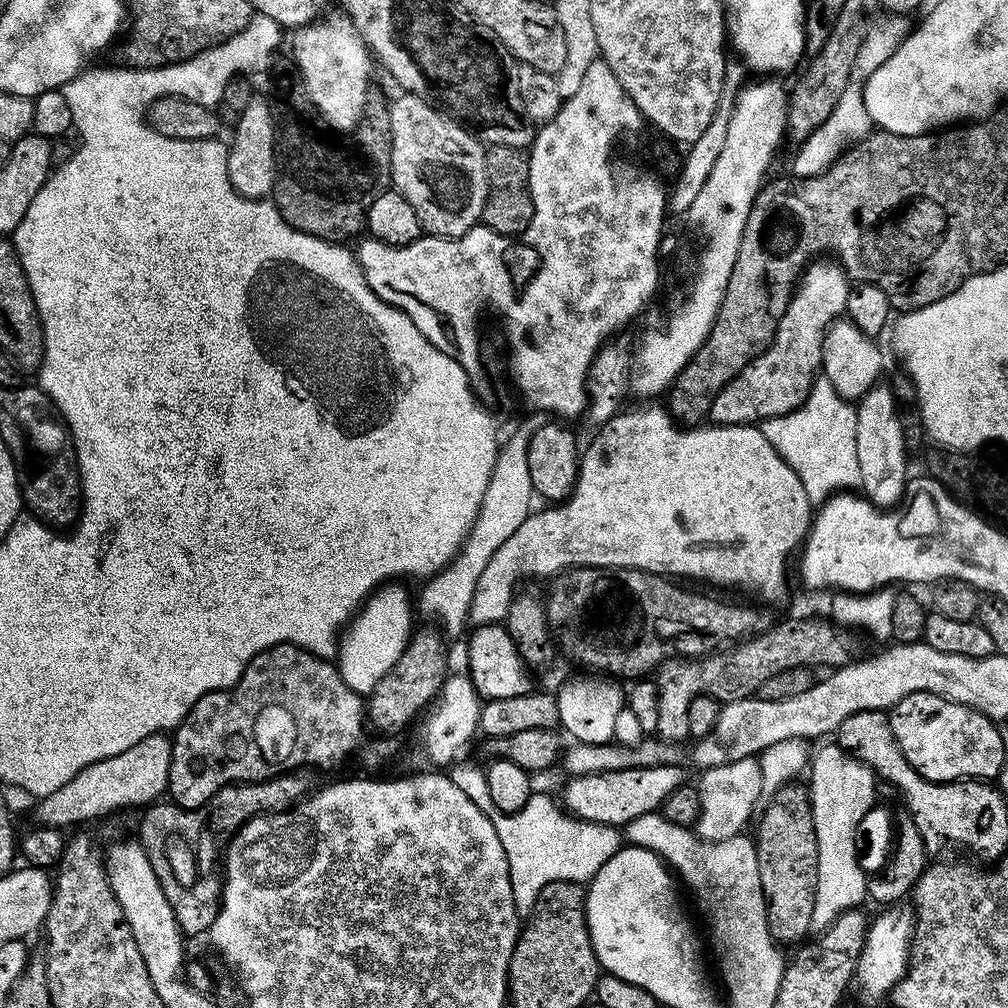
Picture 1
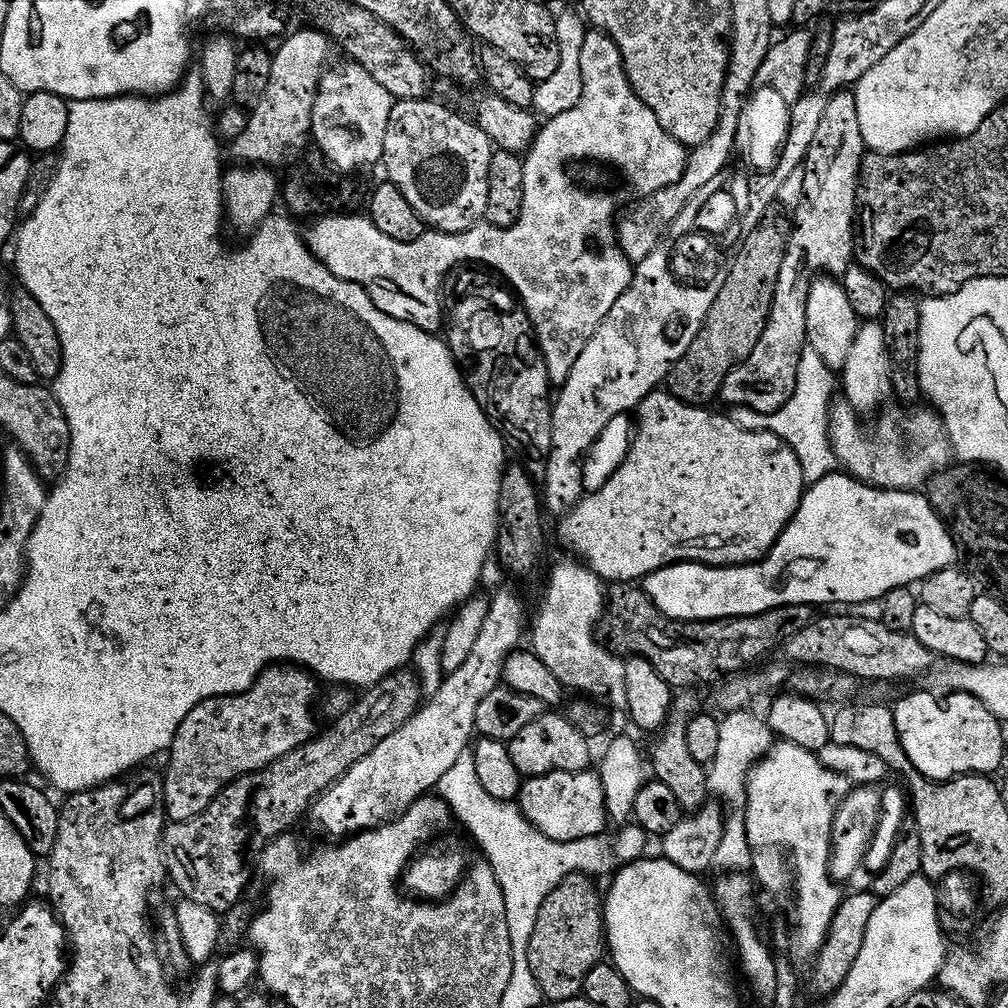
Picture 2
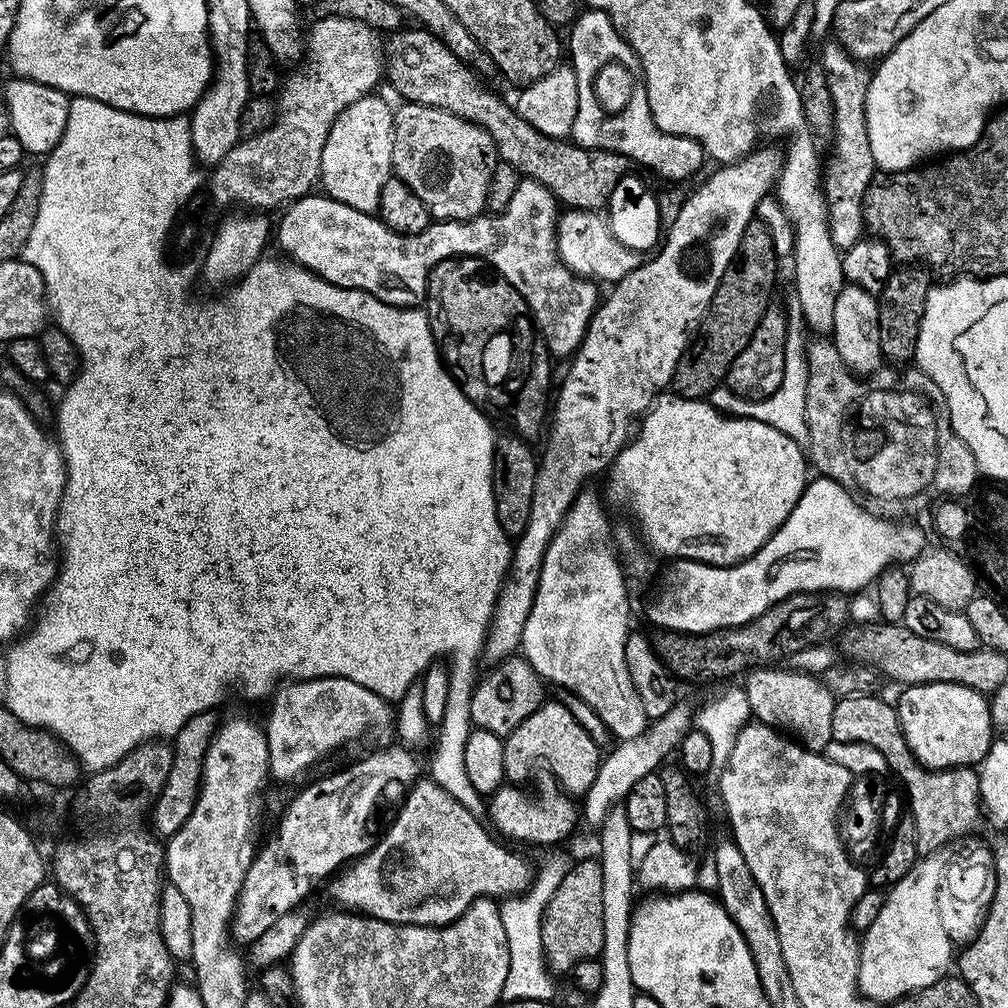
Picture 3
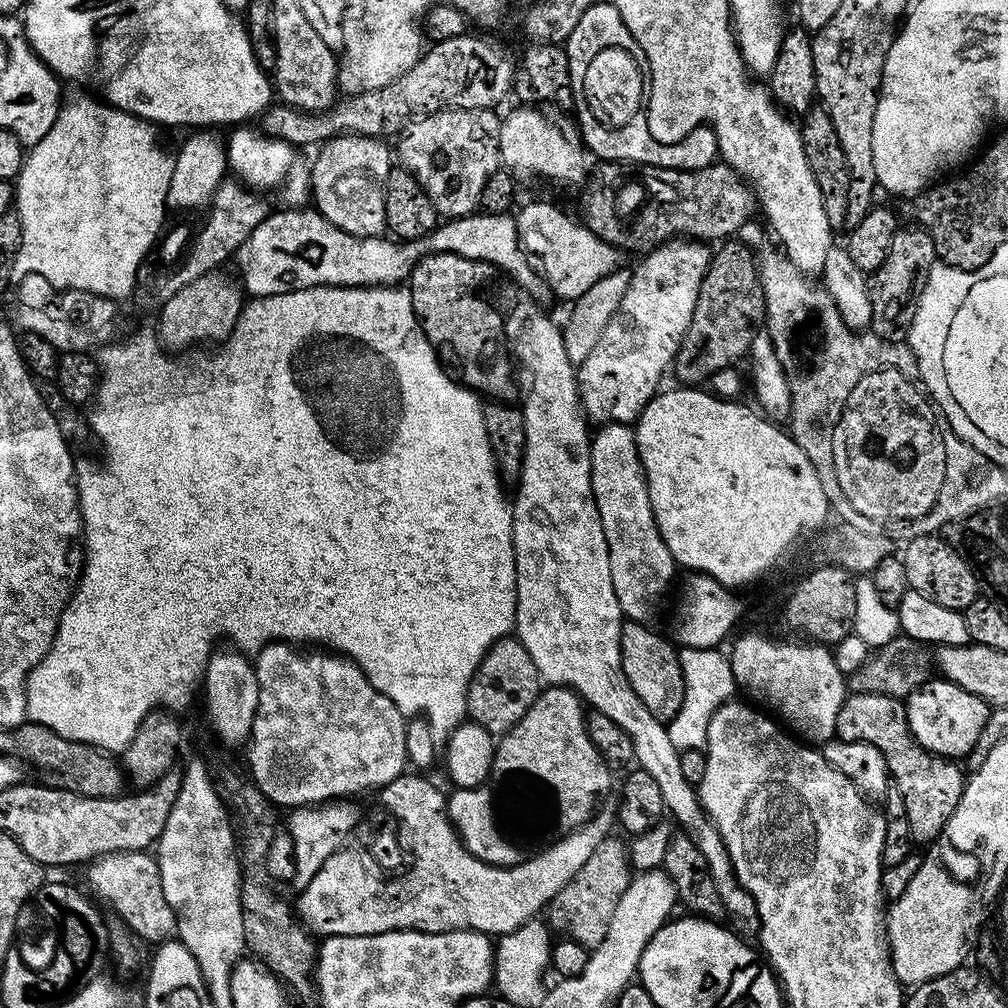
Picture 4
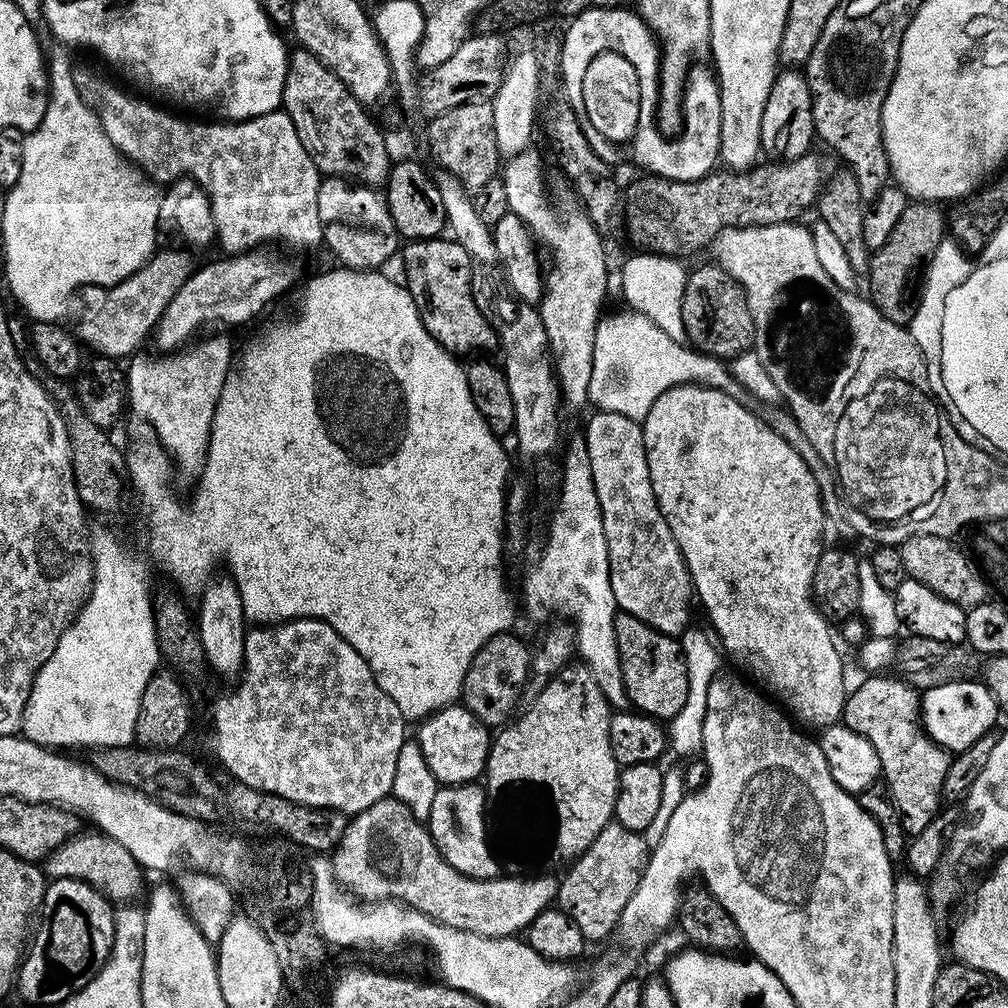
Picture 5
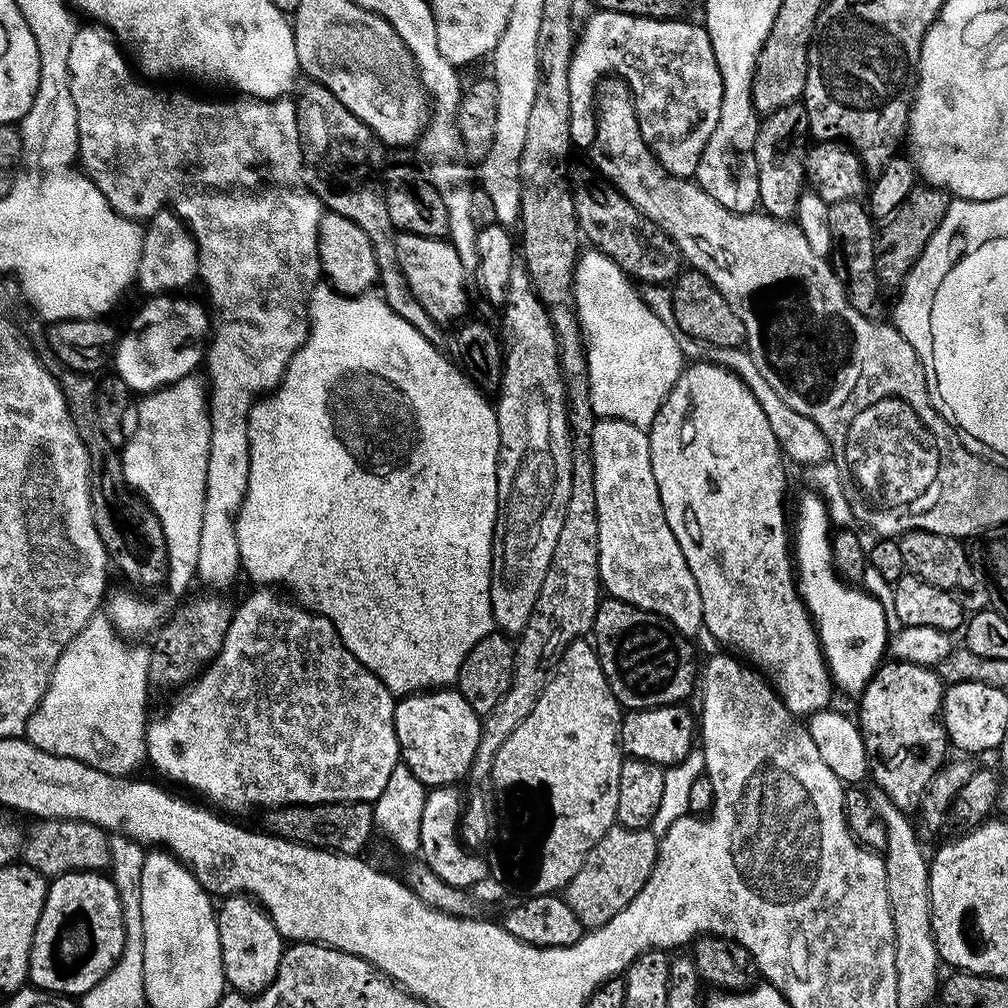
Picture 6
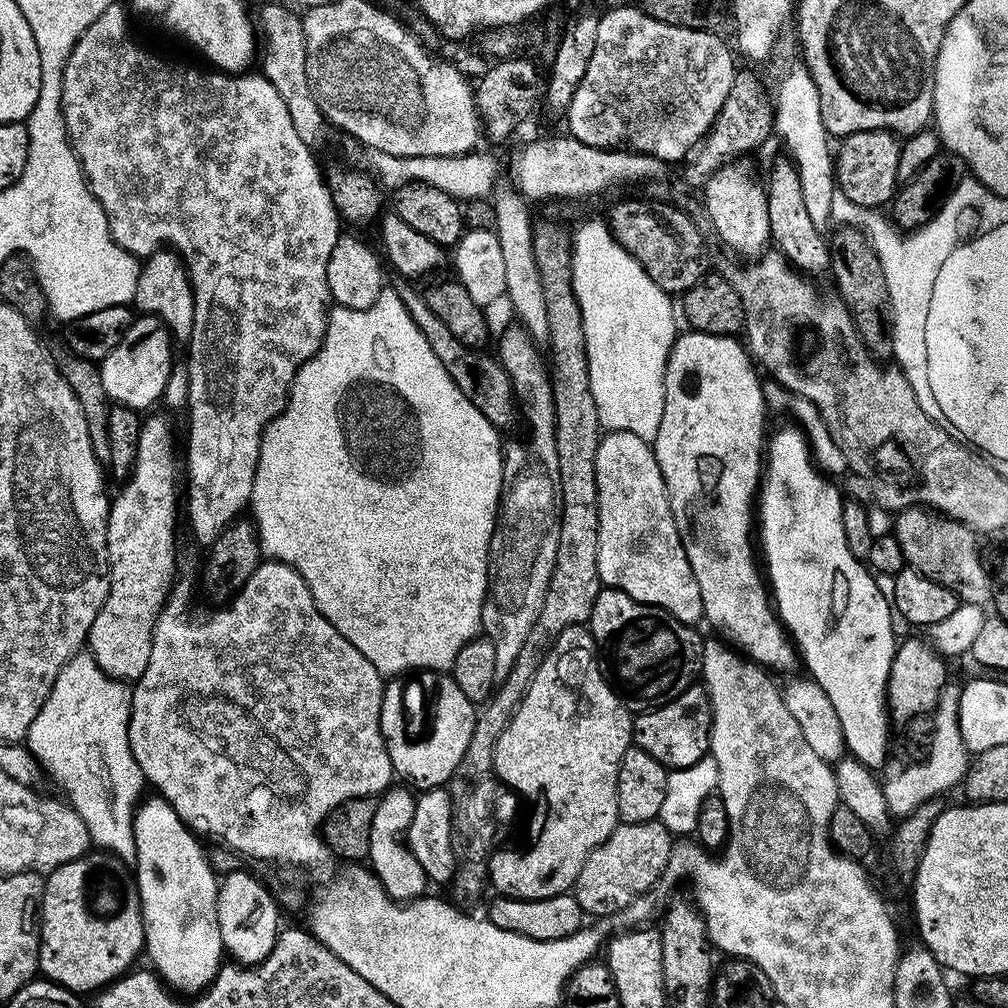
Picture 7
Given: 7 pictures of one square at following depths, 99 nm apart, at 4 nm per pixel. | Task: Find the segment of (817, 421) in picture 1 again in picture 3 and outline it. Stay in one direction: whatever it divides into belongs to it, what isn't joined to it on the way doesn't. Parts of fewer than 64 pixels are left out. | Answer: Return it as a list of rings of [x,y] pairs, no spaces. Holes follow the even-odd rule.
[[[789,338],[784,344],[784,373],[782,374],[782,386],[774,390],[761,400],[747,400],[738,394],[734,394],[727,386],[721,386],[710,390],[707,402],[714,410],[718,410],[724,416],[740,416],[743,420],[757,420],[766,422],[766,426],[774,426],[782,434],[797,442],[807,441],[808,427],[806,426],[806,382],[808,381],[808,358],[806,355],[805,341]]]

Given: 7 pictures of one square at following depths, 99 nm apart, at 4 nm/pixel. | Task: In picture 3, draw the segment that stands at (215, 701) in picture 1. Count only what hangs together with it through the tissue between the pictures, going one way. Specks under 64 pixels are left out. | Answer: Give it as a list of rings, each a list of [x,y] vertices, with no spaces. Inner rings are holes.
[[[203,712],[186,722],[182,730],[178,730],[174,737],[174,751],[176,757],[172,763],[170,774],[166,778],[164,788],[156,797],[151,809],[152,824],[150,828],[157,837],[167,838],[172,836],[183,826],[186,818],[190,818],[190,810],[196,805],[196,795],[200,792],[200,775],[204,769],[204,755],[208,744],[212,740],[212,733],[218,727],[212,712]]]

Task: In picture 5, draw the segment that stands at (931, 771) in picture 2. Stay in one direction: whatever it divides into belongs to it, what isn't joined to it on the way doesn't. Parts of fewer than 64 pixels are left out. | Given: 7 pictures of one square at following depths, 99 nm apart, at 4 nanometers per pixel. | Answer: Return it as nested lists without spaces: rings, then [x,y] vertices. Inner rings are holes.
[[[979,679],[946,682],[926,689],[920,697],[920,723],[924,733],[949,754],[966,751],[978,738],[997,727],[998,709],[994,694]]]

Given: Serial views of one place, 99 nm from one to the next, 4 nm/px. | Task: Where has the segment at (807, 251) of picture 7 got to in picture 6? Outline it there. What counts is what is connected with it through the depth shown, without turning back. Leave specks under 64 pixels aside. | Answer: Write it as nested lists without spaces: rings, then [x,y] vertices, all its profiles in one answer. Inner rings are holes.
[[[803,103],[786,104],[780,109],[765,115],[760,121],[758,142],[755,154],[758,158],[758,190],[760,191],[759,207],[775,220],[791,221],[799,206],[800,193],[806,188],[806,153],[810,148],[810,133],[808,130],[808,115]]]

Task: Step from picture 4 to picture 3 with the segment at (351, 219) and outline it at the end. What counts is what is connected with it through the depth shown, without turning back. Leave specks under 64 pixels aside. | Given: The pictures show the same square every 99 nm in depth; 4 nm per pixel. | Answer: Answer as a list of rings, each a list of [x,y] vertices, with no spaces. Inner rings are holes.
[[[377,94],[358,98],[336,115],[326,144],[322,146],[319,187],[323,195],[342,202],[359,212],[376,212],[382,182],[393,175],[392,114],[393,109]]]

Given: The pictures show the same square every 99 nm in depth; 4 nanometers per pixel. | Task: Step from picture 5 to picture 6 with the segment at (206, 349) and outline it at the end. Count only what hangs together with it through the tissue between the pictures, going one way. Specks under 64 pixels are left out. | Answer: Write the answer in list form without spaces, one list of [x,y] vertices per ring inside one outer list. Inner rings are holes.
[[[193,374],[167,384],[157,392],[141,395],[140,405],[138,400],[134,408],[136,429],[133,432],[131,429],[120,452],[125,485],[146,501],[162,526],[168,551],[166,588],[180,597],[196,580],[198,538],[202,535],[202,506],[206,502],[206,470],[212,433],[208,390],[205,381],[198,377]]]

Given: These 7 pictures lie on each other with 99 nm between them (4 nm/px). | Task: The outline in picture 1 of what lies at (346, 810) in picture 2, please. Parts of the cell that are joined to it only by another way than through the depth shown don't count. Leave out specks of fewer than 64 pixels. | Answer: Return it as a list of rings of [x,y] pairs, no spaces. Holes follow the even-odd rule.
[[[452,674],[445,679],[439,696],[423,713],[422,719],[419,721],[420,729],[416,732],[416,752],[428,763],[425,765],[440,766],[436,764],[448,763],[451,765],[457,759],[455,756],[463,750],[464,744],[471,742],[472,735],[477,735],[481,707],[482,697],[476,691],[476,687],[472,685],[472,680],[468,675],[455,676]]]

